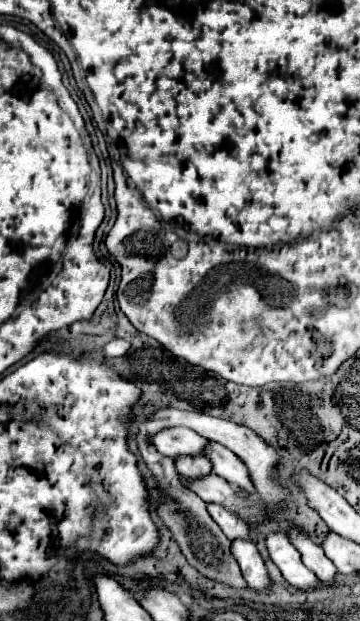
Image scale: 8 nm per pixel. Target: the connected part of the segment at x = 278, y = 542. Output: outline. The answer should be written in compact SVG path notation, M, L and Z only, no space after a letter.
M268 534L266 544L268 544L270 558L280 568L282 576L286 578L286 582L290 586L294 586L294 588L298 588L302 592L314 590L314 584L318 582L318 578L316 578L316 574L312 570L308 570L302 564L300 552L292 546L292 542L288 540L286 534Z

